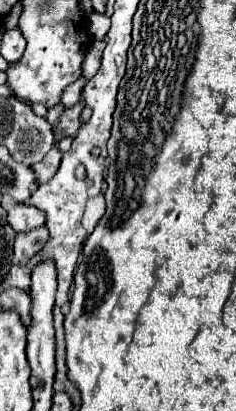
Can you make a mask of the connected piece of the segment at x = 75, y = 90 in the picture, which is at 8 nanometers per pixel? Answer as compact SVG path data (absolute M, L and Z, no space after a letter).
M79 77L75 83L71 83L71 85L63 91L63 95L61 95L61 103L63 103L65 107L77 103L77 101L81 99L81 91L83 91L85 83L87 83L87 79L83 79L83 77Z

